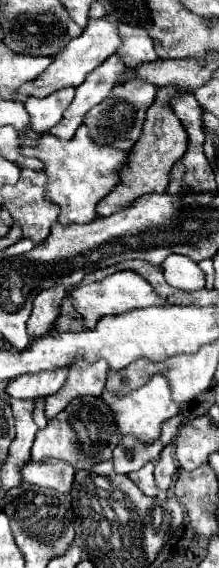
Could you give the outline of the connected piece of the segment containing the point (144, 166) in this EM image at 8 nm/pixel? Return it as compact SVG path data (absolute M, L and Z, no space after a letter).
M157 89L155 101L153 105L147 109L147 117L145 117L145 125L143 125L143 133L137 141L137 145L133 147L133 153L129 153L127 157L127 167L121 169L121 185L115 185L111 189L111 193L107 197L103 197L97 205L97 215L99 217L107 217L113 215L125 207L129 207L135 199L147 195L147 193L165 193L167 191L167 183L169 183L169 171L173 167L173 163L185 153L187 149L187 137L185 137L185 129L181 127L181 121L177 117L173 117L175 113L169 107L169 99L173 95L177 95L177 89Z

